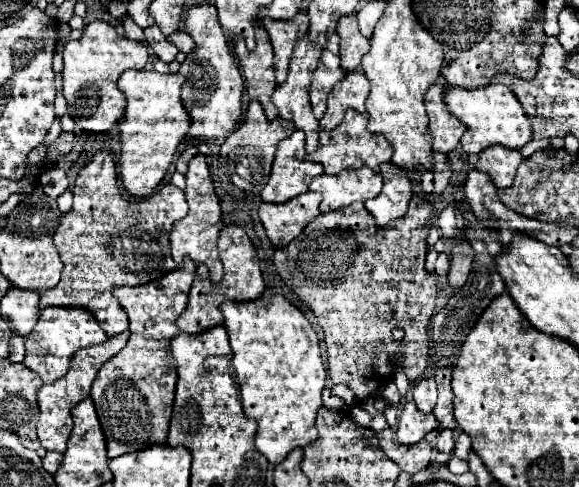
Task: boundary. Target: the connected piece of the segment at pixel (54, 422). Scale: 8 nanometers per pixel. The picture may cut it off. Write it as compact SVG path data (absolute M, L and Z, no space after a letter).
M123 331L115 337L109 337L107 341L103 343L97 343L97 345L91 345L87 349L79 349L75 355L73 355L73 363L67 371L67 375L63 379L57 379L55 383L49 383L49 385L43 385L37 393L37 401L39 401L39 421L37 421L37 435L39 435L39 441L41 445L47 449L47 451L57 451L57 453L65 453L67 451L67 441L69 441L69 433L71 433L71 427L73 427L73 421L71 421L71 409L89 397L89 391L91 391L91 383L99 371L99 367L113 355L117 355L125 343L129 339L129 331Z

